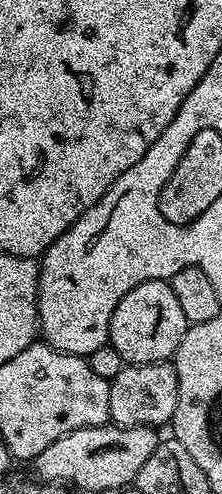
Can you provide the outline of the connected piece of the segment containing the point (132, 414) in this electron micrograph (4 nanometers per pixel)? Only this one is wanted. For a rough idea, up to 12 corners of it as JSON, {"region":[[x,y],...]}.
{"region":[[170,360],[126,364],[110,380],[110,420],[161,429],[176,414]]}

